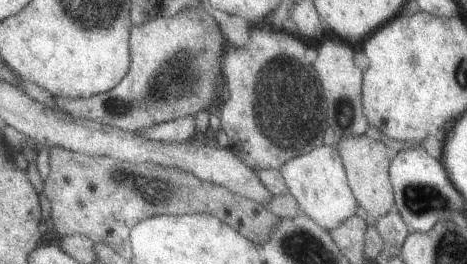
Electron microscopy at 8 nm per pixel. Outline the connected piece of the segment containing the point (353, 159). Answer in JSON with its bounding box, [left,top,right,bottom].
[336,136,396,220]

